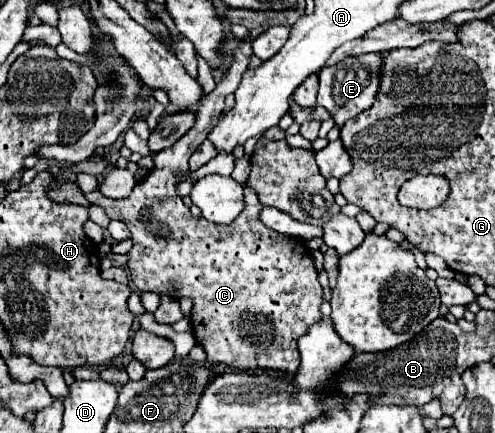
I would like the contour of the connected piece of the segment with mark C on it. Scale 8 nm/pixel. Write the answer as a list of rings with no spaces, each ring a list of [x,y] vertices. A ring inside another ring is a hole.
[[[246,38],[240,46],[232,52],[232,64],[224,72],[220,84],[210,92],[204,94],[200,100],[200,108],[196,112],[196,124],[184,138],[170,146],[168,150],[160,150],[154,154],[156,170],[140,180],[132,194],[124,200],[112,200],[102,196],[100,190],[84,194],[90,204],[104,208],[110,218],[118,218],[128,224],[132,232],[132,250],[128,252],[128,268],[132,282],[142,292],[158,292],[172,298],[192,298],[192,328],[196,342],[204,348],[208,362],[224,364],[238,370],[280,370],[288,376],[294,376],[300,364],[298,354],[298,338],[316,322],[322,320],[320,304],[322,304],[322,286],[318,282],[318,272],[314,268],[314,260],[306,248],[306,244],[298,238],[288,238],[284,234],[276,234],[268,230],[258,218],[262,204],[258,202],[256,190],[246,186],[246,206],[242,214],[232,224],[214,224],[206,218],[194,218],[190,210],[184,206],[182,198],[176,194],[176,176],[174,172],[188,172],[188,158],[192,152],[206,140],[208,130],[216,126],[220,114],[224,112],[224,98],[230,92],[236,92],[242,74],[248,70],[252,58],[252,40]]]

